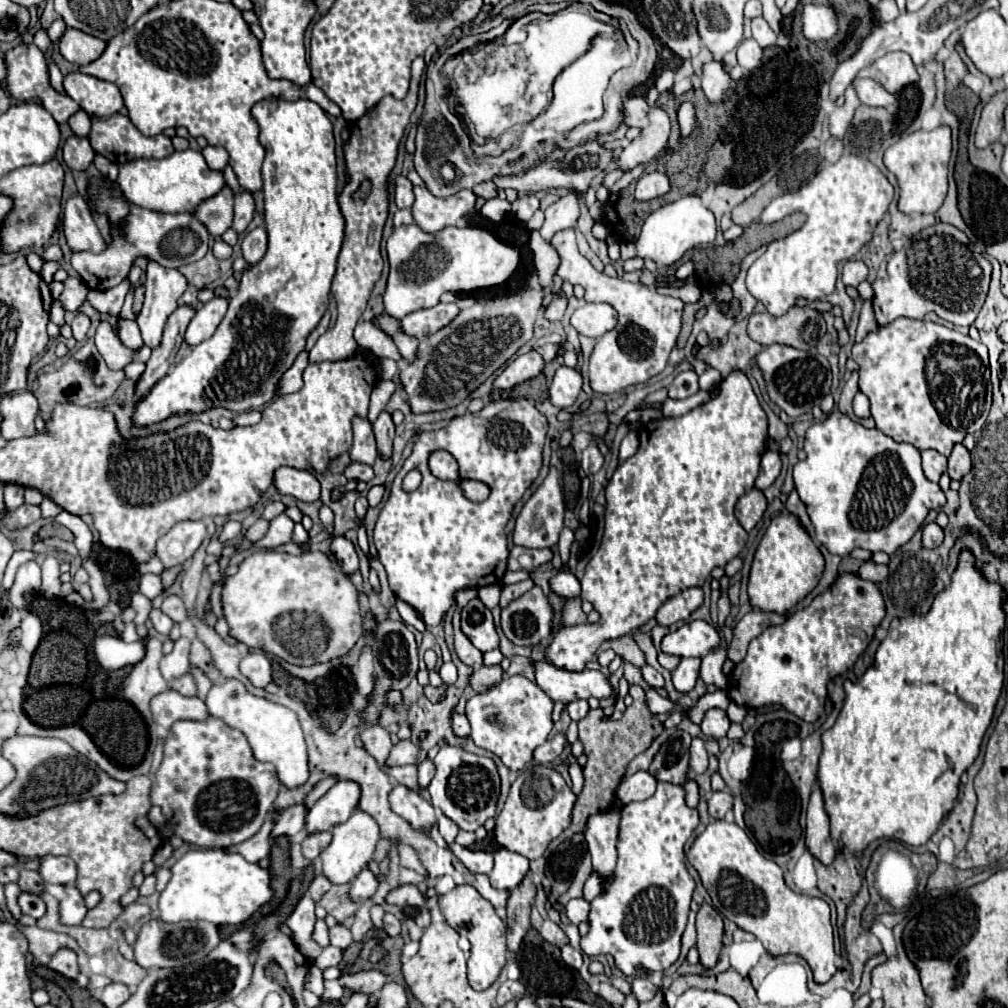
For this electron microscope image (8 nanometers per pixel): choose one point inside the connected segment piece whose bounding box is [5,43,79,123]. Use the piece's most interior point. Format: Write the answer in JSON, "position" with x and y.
{"position":[27,78]}

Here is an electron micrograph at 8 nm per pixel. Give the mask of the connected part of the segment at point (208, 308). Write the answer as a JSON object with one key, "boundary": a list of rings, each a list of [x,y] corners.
{"boundary":[[[213,297],[205,305],[201,305],[187,327],[185,341],[189,345],[199,345],[201,341],[209,339],[215,333],[217,325],[221,323],[225,311],[227,311],[227,299],[225,297]]]}

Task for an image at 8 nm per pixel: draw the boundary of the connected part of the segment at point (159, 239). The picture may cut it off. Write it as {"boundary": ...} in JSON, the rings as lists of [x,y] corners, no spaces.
{"boundary":[[[129,203],[129,213],[123,221],[109,223],[109,237],[111,241],[107,241],[107,249],[101,253],[77,251],[71,255],[73,269],[89,289],[111,289],[119,285],[137,257],[157,261],[163,267],[181,267],[199,261],[209,245],[209,233],[193,213],[159,213],[133,203]]]}

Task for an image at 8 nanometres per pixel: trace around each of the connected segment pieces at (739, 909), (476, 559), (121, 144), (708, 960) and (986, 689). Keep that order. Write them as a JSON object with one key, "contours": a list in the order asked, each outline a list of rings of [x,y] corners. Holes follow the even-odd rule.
{"contours":[[[[723,819],[711,821],[693,841],[687,861],[697,869],[703,887],[711,895],[713,907],[723,917],[753,933],[773,957],[787,953],[801,955],[811,965],[817,983],[831,979],[837,967],[829,905],[823,899],[791,891],[783,881],[781,867],[765,859],[737,823]]],[[[501,399],[501,401],[489,401],[479,413],[467,413],[467,415],[455,417],[455,419],[449,421],[449,425],[445,425],[445,427],[441,427],[441,429],[437,429],[437,431],[423,431],[423,433],[419,435],[419,439],[417,439],[417,443],[415,443],[415,447],[413,447],[413,453],[405,459],[401,471],[397,473],[397,477],[395,477],[395,481],[393,481],[393,485],[391,485],[391,491],[389,491],[389,499],[387,499],[387,503],[383,505],[381,515],[379,515],[379,519],[377,519],[377,525],[375,525],[375,547],[377,547],[379,561],[383,563],[383,567],[385,567],[385,571],[387,571],[387,579],[389,579],[391,591],[395,593],[397,599],[403,599],[403,601],[409,603],[417,613],[421,613],[421,619],[423,619],[423,623],[425,623],[427,627],[435,627],[435,625],[441,623],[443,615],[445,615],[447,609],[453,605],[457,591],[467,589],[467,587],[477,587],[477,585],[479,585],[479,587],[485,587],[485,585],[503,585],[503,575],[505,575],[505,569],[507,569],[507,555],[509,555],[507,537],[505,537],[505,525],[507,525],[507,521],[511,519],[513,507],[517,505],[517,501],[521,501],[523,493],[531,487],[531,483],[533,483],[535,477],[539,475],[539,469],[541,469],[541,449],[543,449],[545,439],[547,439],[547,419],[535,409],[535,405],[533,405],[529,399]],[[437,449],[449,451],[449,453],[457,459],[457,463],[459,463],[459,475],[461,475],[461,477],[471,477],[471,479],[477,479],[477,481],[487,483],[487,485],[491,487],[489,499],[485,499],[485,501],[481,501],[481,503],[473,503],[473,501],[469,501],[469,499],[463,495],[463,491],[461,491],[461,487],[457,485],[457,481],[443,481],[443,479],[437,479],[437,477],[429,471],[429,465],[427,465],[429,455],[431,455],[433,451],[437,451]],[[413,467],[419,467],[419,471],[423,473],[423,483],[421,483],[421,487],[419,487],[417,491],[405,493],[405,491],[401,489],[401,481],[403,481],[403,477],[405,477]]],[[[115,113],[107,119],[91,117],[89,141],[91,141],[91,147],[95,149],[95,153],[101,153],[103,157],[107,157],[113,163],[125,163],[125,159],[127,161],[133,161],[133,159],[163,159],[163,157],[173,153],[173,145],[171,145],[169,137],[165,137],[165,135],[145,137],[137,131],[137,127],[131,123],[131,119],[121,115],[121,113]]],[[[707,903],[697,911],[697,949],[699,961],[711,969],[715,967],[721,953],[721,937],[723,937],[723,919],[721,915]]],[[[963,549],[959,553],[959,563],[955,573],[951,575],[951,583],[947,589],[939,591],[935,595],[935,601],[931,609],[925,615],[913,615],[907,619],[893,619],[887,637],[881,641],[873,665],[863,673],[863,677],[857,683],[845,681],[845,705],[831,729],[823,733],[823,755],[819,759],[819,785],[823,789],[825,797],[825,809],[831,819],[831,837],[833,841],[839,841],[843,847],[851,849],[855,855],[861,855],[863,849],[881,837],[903,841],[911,847],[919,847],[929,841],[929,837],[939,829],[943,815],[953,807],[957,799],[957,787],[959,779],[965,773],[965,769],[975,761],[981,749],[983,735],[987,727],[991,725],[995,703],[1003,689],[1003,669],[1005,669],[1005,657],[1003,657],[1003,627],[1005,627],[1005,611],[1003,603],[1007,599],[1007,591],[999,583],[991,583],[985,579],[985,575],[977,569],[977,561],[971,551]]]]}

